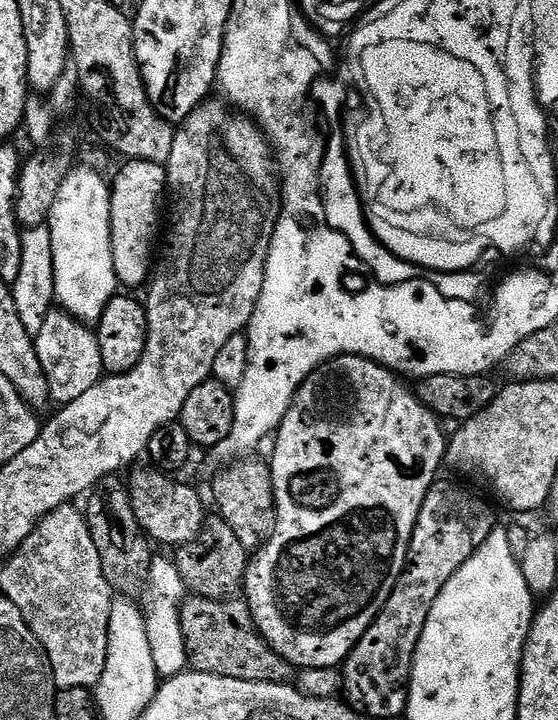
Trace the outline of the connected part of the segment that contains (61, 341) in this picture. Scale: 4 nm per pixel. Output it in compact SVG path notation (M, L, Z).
M58 312L47 318L44 326L35 335L36 353L39 356L43 372L49 382L50 399L58 406L80 398L82 394L102 380L106 374L103 348L95 335L78 336L74 327L65 324L63 313Z

